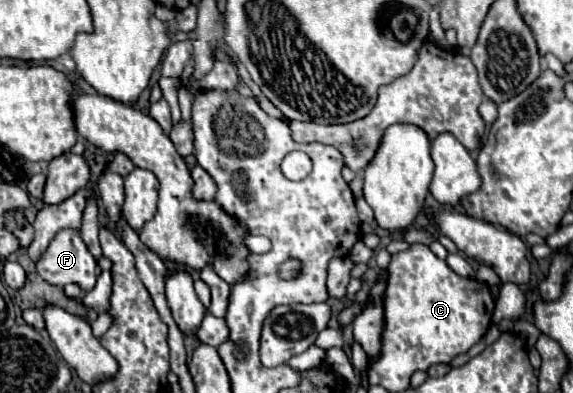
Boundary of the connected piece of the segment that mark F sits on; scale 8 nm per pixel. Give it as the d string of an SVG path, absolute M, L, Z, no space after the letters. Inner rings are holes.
M61 229L37 261L37 273L53 285L77 283L89 291L95 285L97 261L89 253L77 229Z

